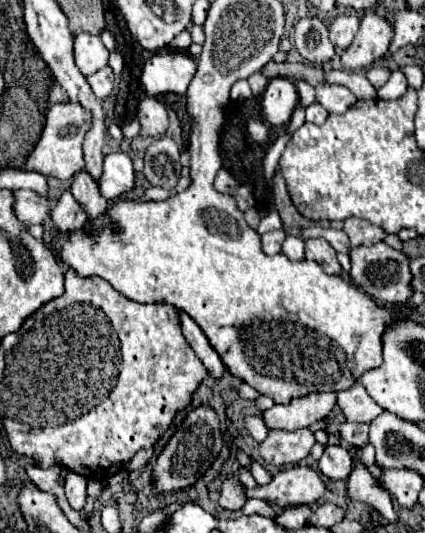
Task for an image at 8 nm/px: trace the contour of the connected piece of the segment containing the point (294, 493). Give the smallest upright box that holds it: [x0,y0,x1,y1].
[246,465,327,507]

